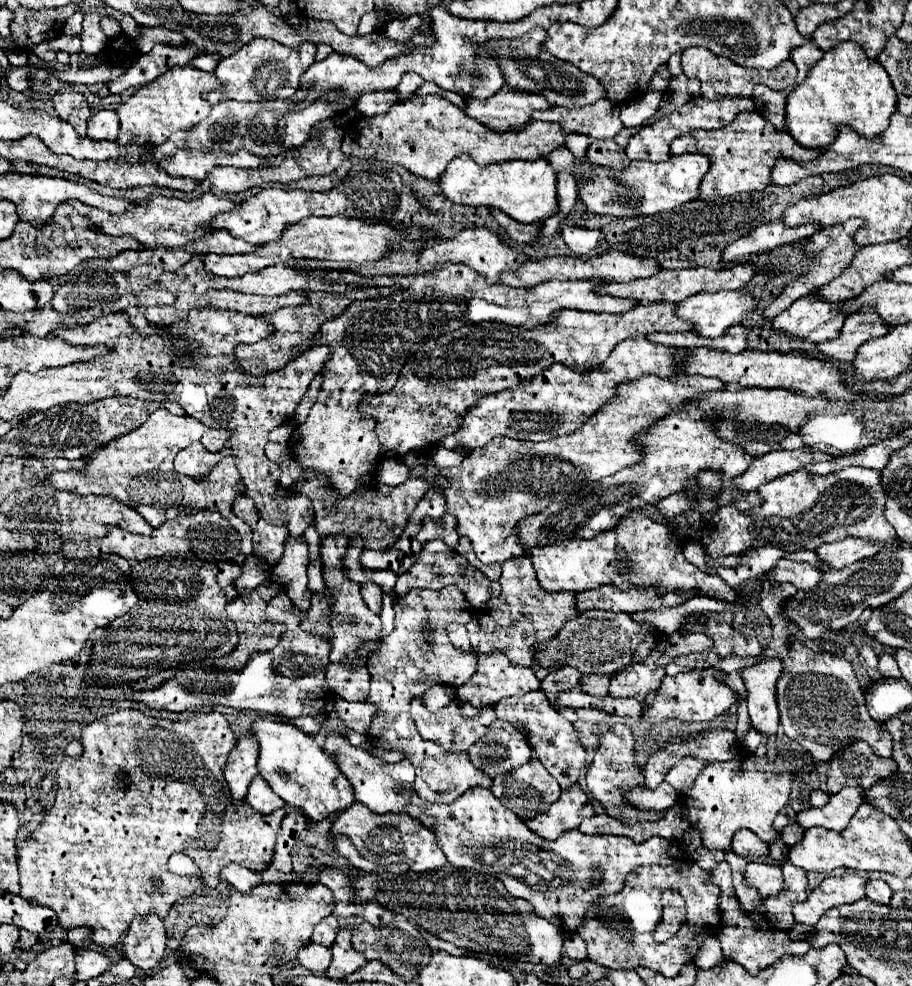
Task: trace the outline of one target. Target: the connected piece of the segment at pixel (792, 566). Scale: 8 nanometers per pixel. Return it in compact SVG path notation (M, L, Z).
M779 560L769 576L771 576L771 580L775 580L779 584L781 582L791 582L799 590L811 590L821 582L823 572L819 568L815 568L813 564L807 564L807 562Z

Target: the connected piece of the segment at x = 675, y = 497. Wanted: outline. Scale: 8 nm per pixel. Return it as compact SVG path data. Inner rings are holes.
M671 494L671 496L663 498L657 506L659 506L659 508L663 510L663 514L667 514L667 516L681 514L681 512L689 510L689 502L687 502L687 498L685 498L685 496L679 496L679 494Z

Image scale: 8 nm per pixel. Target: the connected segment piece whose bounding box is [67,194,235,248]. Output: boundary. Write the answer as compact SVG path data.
M203 194L201 198L195 198L195 200L179 200L179 198L167 198L167 196L149 196L145 200L139 200L135 206L127 208L121 214L105 212L101 208L83 204L81 200L67 200L67 202L79 214L89 218L93 228L97 228L97 232L107 234L107 236L131 236L145 248L159 248L159 246L175 248L175 246L183 246L183 244L187 244L191 240L197 240L209 230L207 222L217 212L227 212L227 210L231 210L235 206L235 202L231 202L229 198L215 196L215 194Z

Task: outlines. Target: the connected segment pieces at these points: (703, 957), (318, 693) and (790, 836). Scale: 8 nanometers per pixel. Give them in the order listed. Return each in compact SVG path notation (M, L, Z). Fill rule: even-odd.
M709 936L705 938L705 942L701 944L697 956L695 956L695 966L697 968L713 968L717 964L721 964L723 960L723 950L721 950L721 942L717 936Z
M280 592L267 604L266 617L286 626L281 642L271 652L253 654L241 670L217 670L211 664L197 670L181 670L173 680L167 680L163 686L151 692L133 694L129 698L147 702L151 708L165 710L197 710L201 706L223 704L239 710L253 710L259 714L271 712L287 720L301 716L303 706L319 698L325 698L329 686L325 684L325 670L329 664L329 642L323 642L321 636L309 636L299 630L303 618L301 612L293 612L291 600Z
M797 822L795 824L789 824L789 826L783 828L783 836L781 838L785 840L787 846L795 846L803 838L803 828Z

